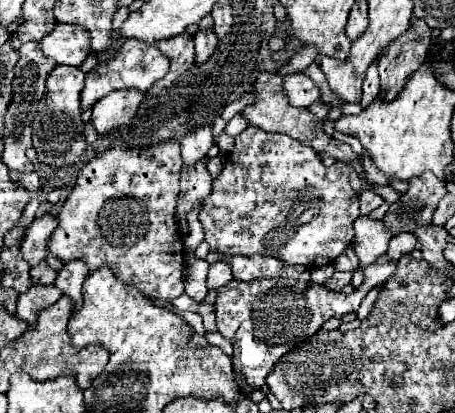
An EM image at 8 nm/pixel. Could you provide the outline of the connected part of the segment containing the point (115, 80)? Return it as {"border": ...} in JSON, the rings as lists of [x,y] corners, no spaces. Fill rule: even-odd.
{"border":[[[128,39],[120,49],[120,53],[116,55],[116,59],[98,63],[86,75],[86,87],[82,91],[82,107],[92,107],[98,99],[106,97],[114,89],[134,87],[140,91],[148,91],[156,81],[160,81],[168,73],[168,69],[170,69],[170,61],[166,55],[160,53],[160,49],[156,49],[154,45],[144,45],[142,41],[136,41],[136,39]]]}

